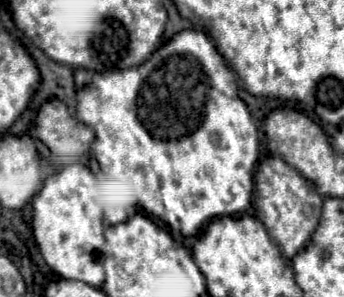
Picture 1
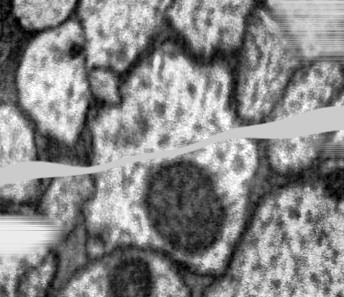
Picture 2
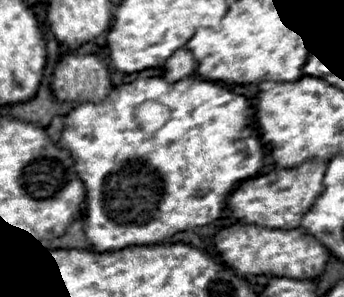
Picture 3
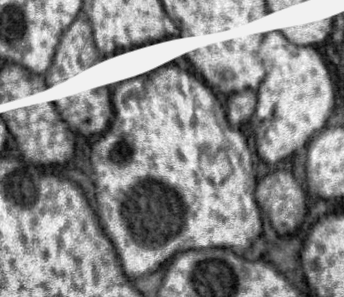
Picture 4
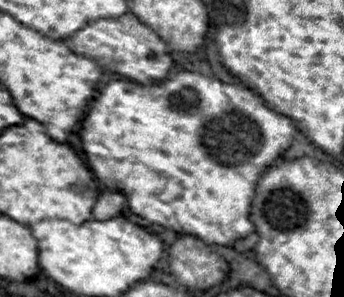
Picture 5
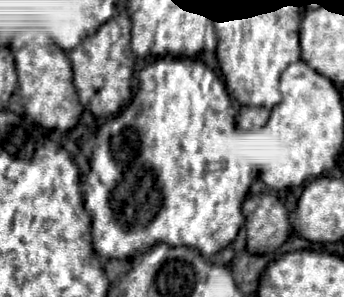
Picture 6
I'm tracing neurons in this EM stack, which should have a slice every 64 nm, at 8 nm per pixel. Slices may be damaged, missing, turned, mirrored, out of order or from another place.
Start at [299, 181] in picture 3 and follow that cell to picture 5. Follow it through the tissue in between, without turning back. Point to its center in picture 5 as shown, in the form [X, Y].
[125, 47]

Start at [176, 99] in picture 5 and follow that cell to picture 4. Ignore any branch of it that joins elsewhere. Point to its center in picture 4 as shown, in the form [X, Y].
[175, 177]

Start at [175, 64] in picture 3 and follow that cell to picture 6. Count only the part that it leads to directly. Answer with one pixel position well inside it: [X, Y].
[251, 120]

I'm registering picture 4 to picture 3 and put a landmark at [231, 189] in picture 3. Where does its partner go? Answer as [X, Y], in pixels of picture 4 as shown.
[111, 122]

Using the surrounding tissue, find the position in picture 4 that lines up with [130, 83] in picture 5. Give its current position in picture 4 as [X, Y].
[117, 105]

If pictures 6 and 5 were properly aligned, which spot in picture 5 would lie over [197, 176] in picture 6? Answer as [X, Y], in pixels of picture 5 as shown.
[187, 179]

